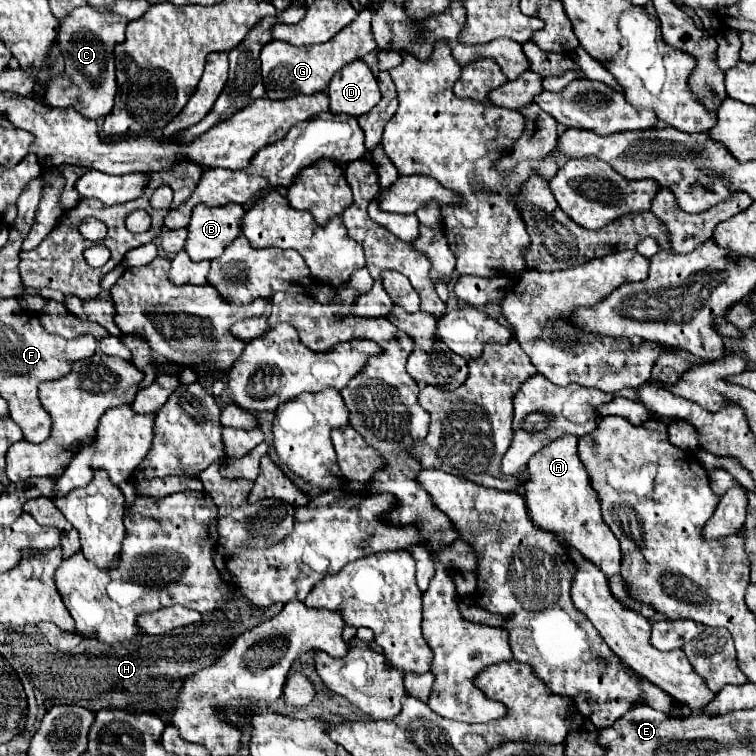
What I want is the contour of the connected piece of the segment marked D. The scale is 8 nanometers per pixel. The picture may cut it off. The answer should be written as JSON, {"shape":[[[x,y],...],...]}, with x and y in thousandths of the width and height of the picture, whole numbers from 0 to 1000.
{"shape":[[[474,78],[460,83],[434,112],[437,147],[476,155],[503,136],[500,107],[484,81]]]}

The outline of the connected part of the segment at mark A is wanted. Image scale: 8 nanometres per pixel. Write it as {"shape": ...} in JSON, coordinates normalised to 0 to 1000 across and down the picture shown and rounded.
{"shape":[[[746,575],[714,594],[714,599],[698,610],[698,626],[701,634],[693,642],[693,660],[704,689],[714,700],[735,705],[754,724],[767,729],[767,734],[786,745],[802,763],[815,761],[823,739],[820,721],[810,700],[796,687],[791,652],[783,647],[778,626],[765,604],[765,578]]]}

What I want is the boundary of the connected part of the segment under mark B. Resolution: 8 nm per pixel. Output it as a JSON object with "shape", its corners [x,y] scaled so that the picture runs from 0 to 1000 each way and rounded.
{"shape":[[[302,269],[296,274],[259,274],[249,298],[249,324],[243,332],[254,345],[286,343],[296,329],[320,308],[317,292],[323,287],[323,274]]]}

